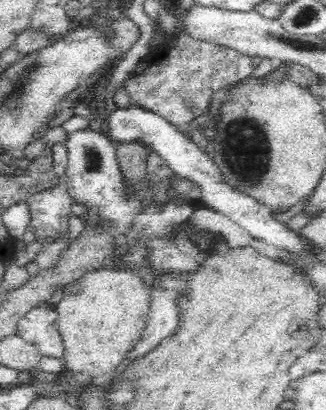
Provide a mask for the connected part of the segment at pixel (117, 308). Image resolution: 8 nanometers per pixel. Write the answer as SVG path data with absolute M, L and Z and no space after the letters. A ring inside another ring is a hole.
M116 267L94 269L65 287L62 300L54 307L64 346L65 372L84 372L96 381L103 380L138 344L145 329L152 290L138 275Z

